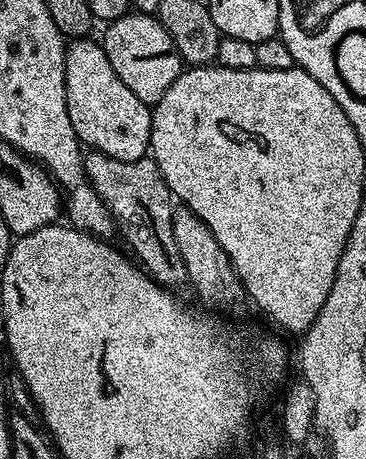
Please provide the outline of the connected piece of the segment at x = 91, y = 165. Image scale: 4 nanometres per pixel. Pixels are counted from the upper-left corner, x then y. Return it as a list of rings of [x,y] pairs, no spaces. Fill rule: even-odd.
[[[91,150],[84,155],[83,165],[87,180],[111,211],[116,225],[127,231],[134,259],[146,269],[151,279],[172,290],[178,289],[178,284],[186,285],[187,267],[173,238],[173,197],[157,162],[150,158],[121,162],[109,158],[109,154]]]

